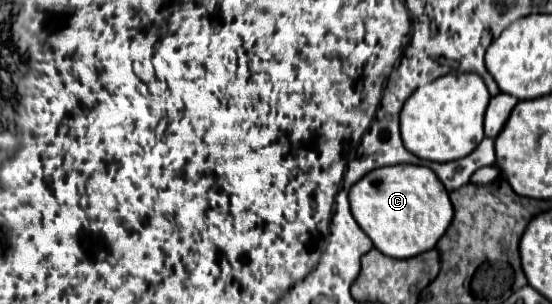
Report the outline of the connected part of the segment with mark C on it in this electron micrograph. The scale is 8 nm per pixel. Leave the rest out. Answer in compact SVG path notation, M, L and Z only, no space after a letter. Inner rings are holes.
M397 164L367 172L349 192L351 212L375 248L391 258L413 258L435 248L453 218L449 192L427 166Z

